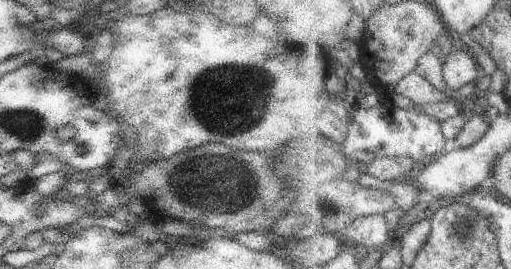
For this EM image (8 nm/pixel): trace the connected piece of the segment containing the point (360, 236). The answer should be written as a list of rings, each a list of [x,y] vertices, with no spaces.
[[[384,214],[356,217],[355,220],[345,231],[349,231],[353,246],[357,241],[356,248],[359,248],[359,243],[367,243],[366,251],[373,253],[395,239],[395,232],[389,227]]]

